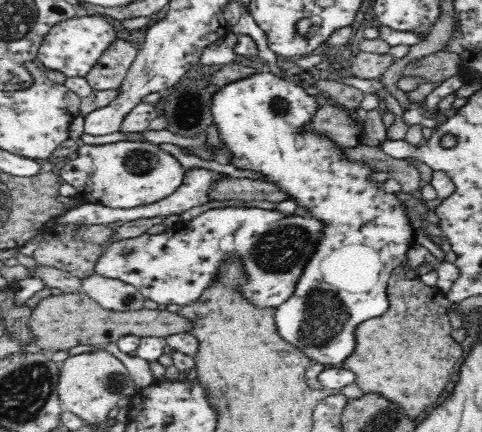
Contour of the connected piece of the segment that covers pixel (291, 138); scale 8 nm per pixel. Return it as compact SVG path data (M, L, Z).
M267 68L260 69L252 74L246 74L244 77L237 78L236 81L230 81L228 85L222 86L220 91L214 93L212 101L210 101L213 122L218 126L221 141L229 147L234 160L236 160L234 161L234 166L238 170L251 170L256 174L263 175L268 182L280 185L280 189L288 192L297 206L305 207L307 214L312 214L322 222L328 223L327 232L324 233L324 241L319 242L319 247L314 252L310 263L304 268L304 273L300 276L299 283L296 284L295 295L276 309L276 327L278 327L281 339L292 343L313 362L336 365L336 363L343 363L355 352L356 344L358 344L356 331L358 331L359 325L375 317L383 316L388 311L390 299L388 298L387 287L389 286L390 276L396 267L406 263L408 250L414 245L415 231L411 227L409 217L406 216L401 202L395 195L381 190L381 183L370 179L370 176L374 173L373 171L369 171L367 166L361 165L360 162L350 162L347 159L343 159L342 152L340 152L343 149L336 146L336 144L332 144L330 140L326 140L324 136L309 133L306 123L316 113L317 106L316 98L304 92L304 88L279 78L276 74L268 71Z

